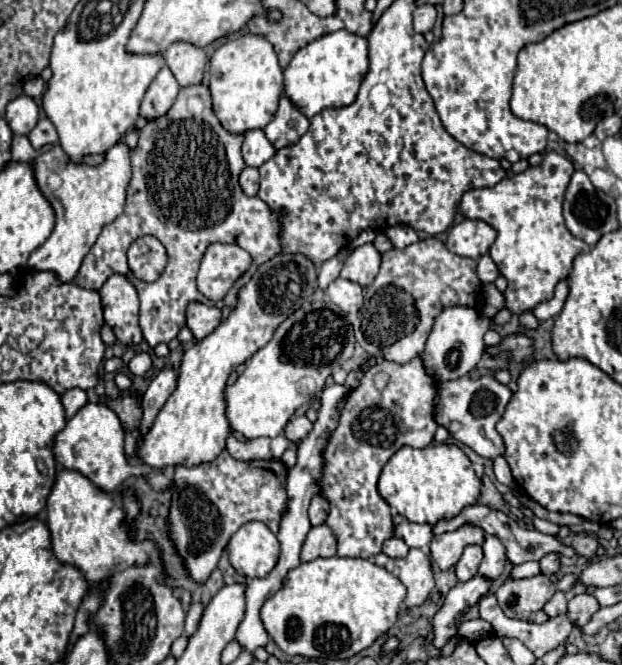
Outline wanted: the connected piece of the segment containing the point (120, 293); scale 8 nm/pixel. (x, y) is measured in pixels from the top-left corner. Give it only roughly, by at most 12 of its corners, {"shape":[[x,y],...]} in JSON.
{"shape":[[124,275],[100,289],[116,341],[138,345],[138,293]]}

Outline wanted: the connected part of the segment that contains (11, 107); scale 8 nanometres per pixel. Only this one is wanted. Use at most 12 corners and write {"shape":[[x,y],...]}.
{"shape":[[20,95],[6,107],[14,135],[28,135],[38,123],[38,105]]}

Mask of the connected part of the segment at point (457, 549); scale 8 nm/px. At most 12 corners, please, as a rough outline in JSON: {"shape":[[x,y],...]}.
{"shape":[[464,525],[436,535],[432,561],[442,571],[458,563],[464,547],[482,545],[484,531]]}

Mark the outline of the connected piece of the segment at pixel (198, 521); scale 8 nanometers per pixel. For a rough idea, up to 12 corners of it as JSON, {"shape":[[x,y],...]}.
{"shape":[[280,461],[176,467],[170,523],[198,583],[258,519],[278,533]]}

